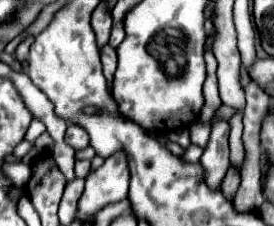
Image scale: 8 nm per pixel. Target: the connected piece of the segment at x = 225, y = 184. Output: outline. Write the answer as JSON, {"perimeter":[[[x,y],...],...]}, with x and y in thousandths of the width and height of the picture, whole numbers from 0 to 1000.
{"perimeter":[[[836,743],[807,814],[810,854],[832,872],[832,881],[854,881],[861,850],[880,805],[880,774],[872,761],[858,761],[850,743]]]}

